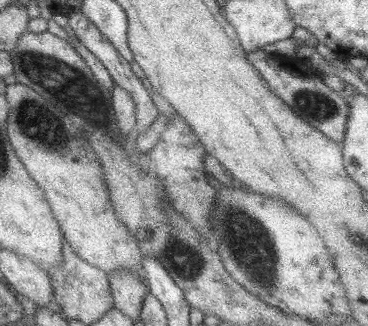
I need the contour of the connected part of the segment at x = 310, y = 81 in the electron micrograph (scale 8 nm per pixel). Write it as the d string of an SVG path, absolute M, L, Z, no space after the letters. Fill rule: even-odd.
M263 49L250 52L247 58L267 81L267 86L274 92L274 95L278 95L278 98L288 104L301 119L318 129L328 139L343 143L350 106L348 106L346 93L336 93L325 84L323 80L326 75L325 71L317 69L305 58L271 54Z

